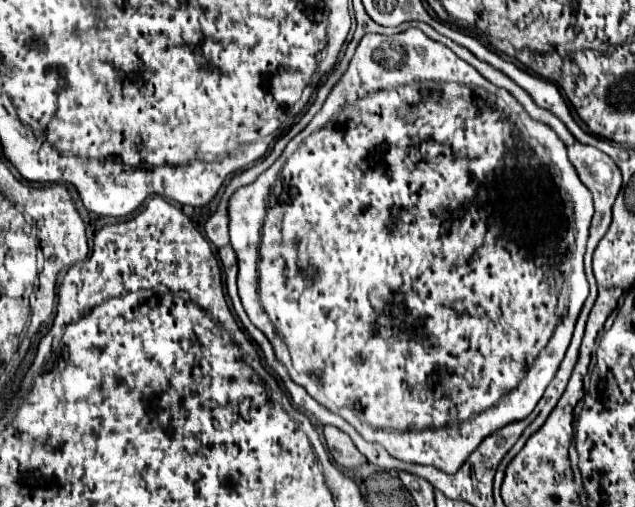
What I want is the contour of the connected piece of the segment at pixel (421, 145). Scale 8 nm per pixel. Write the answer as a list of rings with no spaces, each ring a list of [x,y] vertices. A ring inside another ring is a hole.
[[[406,29],[396,35],[368,33],[366,37],[362,37],[354,57],[350,59],[346,73],[334,85],[322,109],[308,123],[308,127],[289,142],[282,155],[254,183],[238,189],[228,201],[230,245],[234,247],[238,261],[239,297],[246,313],[252,317],[250,321],[268,337],[278,361],[288,369],[290,377],[298,385],[302,385],[312,399],[316,399],[328,411],[346,419],[366,441],[380,443],[394,459],[402,459],[406,463],[418,463],[418,465],[432,465],[444,473],[456,473],[462,467],[462,463],[468,459],[468,455],[490,433],[504,427],[506,423],[528,417],[536,407],[536,403],[540,401],[540,397],[544,395],[544,389],[548,387],[548,383],[554,379],[562,363],[562,357],[570,345],[574,323],[584,303],[584,301],[578,301],[578,297],[588,295],[588,281],[584,275],[584,253],[586,253],[592,215],[594,215],[594,207],[592,207],[590,191],[584,187],[578,173],[574,173],[574,167],[566,157],[566,145],[562,145],[558,135],[548,125],[542,125],[532,117],[526,117],[526,113],[522,113],[522,105],[518,105],[518,101],[514,101],[514,97],[510,97],[506,89],[498,89],[496,85],[490,85],[472,65],[456,57],[446,45],[426,37],[420,29]],[[412,81],[422,81],[422,85],[396,87]],[[442,81],[454,81],[464,85],[442,85]],[[470,87],[500,91],[500,97],[514,109],[514,113],[518,113],[517,123],[519,124],[514,125],[514,121],[510,121],[506,113],[498,113],[498,109],[494,109],[494,101],[486,99],[484,91],[470,89]],[[518,126],[526,127],[528,133],[538,139],[538,143],[548,147],[552,161],[544,151],[544,147],[536,151],[536,143],[532,141],[532,137],[524,129],[518,129]]]

